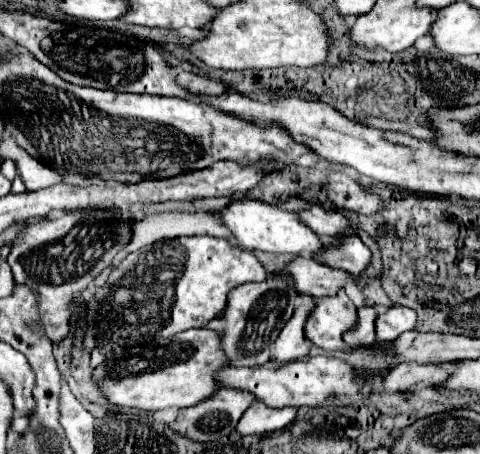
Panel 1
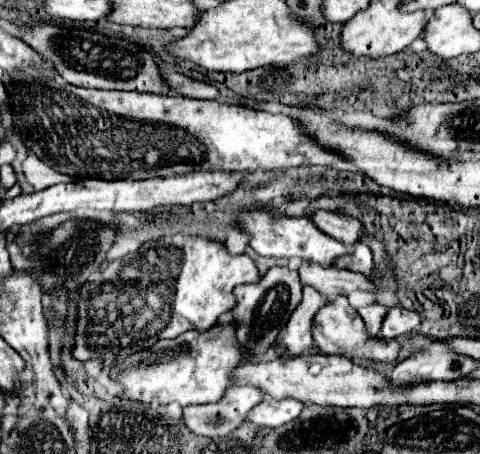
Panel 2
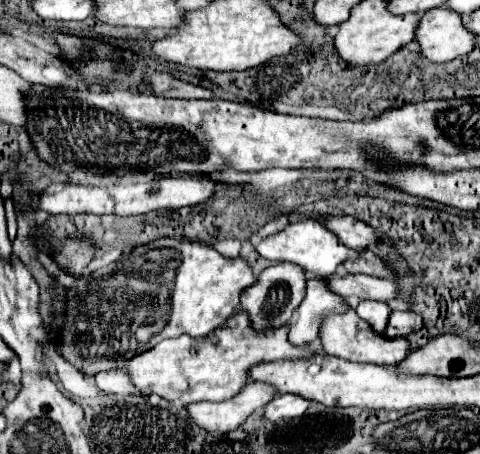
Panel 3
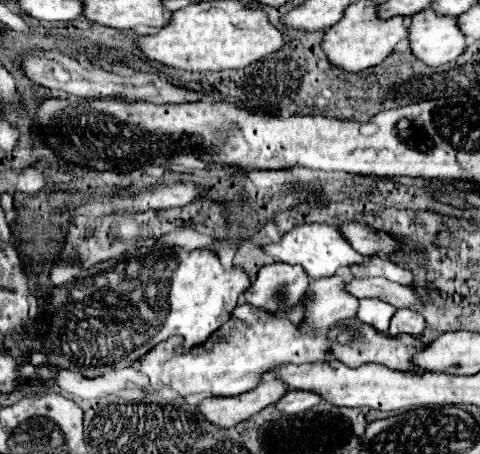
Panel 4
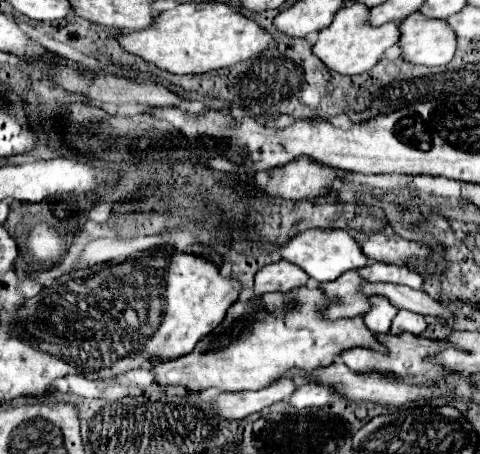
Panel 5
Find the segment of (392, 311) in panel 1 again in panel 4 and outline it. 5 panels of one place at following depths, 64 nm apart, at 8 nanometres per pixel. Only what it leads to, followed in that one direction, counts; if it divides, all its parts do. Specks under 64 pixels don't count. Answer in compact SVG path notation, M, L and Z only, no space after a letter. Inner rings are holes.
M402 308L402 310L396 310L396 314L392 316L388 334L390 336L398 336L398 334L412 334L412 336L416 336L422 330L424 330L424 318L418 312L414 312L414 310Z

